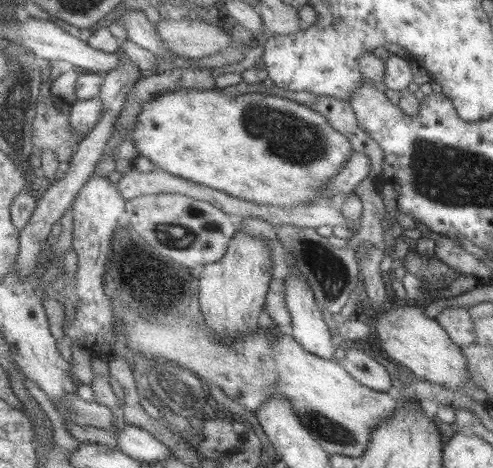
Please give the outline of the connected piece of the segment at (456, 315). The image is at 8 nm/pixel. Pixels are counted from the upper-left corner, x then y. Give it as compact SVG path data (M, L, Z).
M445 307L437 319L459 347L464 349L476 345L475 324L467 307Z

